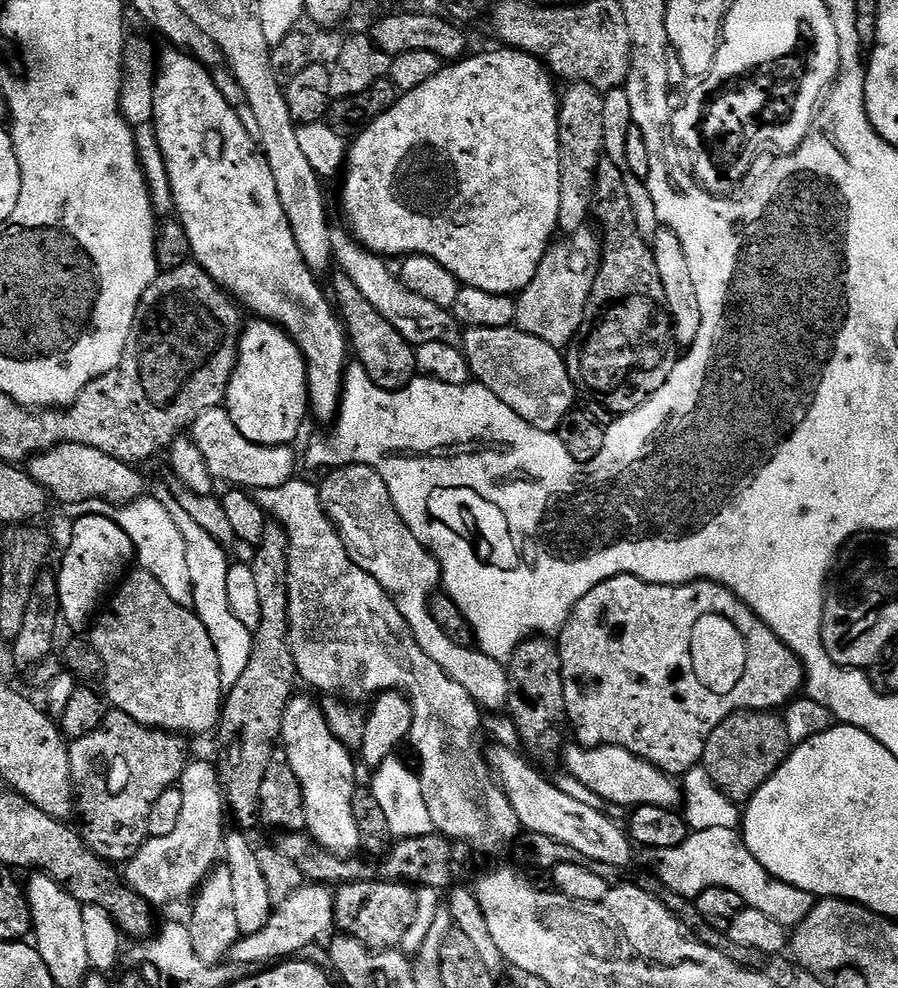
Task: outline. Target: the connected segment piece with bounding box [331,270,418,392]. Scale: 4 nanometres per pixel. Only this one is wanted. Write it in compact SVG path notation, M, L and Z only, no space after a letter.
M336 270L331 276L331 291L338 305L338 315L344 321L351 347L354 349L355 359L364 367L366 374L370 374L373 382L387 392L398 392L401 388L408 387L418 376L416 348L408 344L406 338L402 338L402 334L398 334L398 330L394 330L394 326L390 326L390 322L386 322L386 318L382 318L382 314L378 314L374 306L370 306L370 302L366 302L366 298L362 298L362 290L358 290L358 286L350 282L345 272Z

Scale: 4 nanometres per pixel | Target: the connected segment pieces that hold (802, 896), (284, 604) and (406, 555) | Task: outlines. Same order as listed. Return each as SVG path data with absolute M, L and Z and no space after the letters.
M737 829L693 831L682 846L661 848L655 856L654 874L670 890L695 898L702 894L702 890L729 888L742 898L745 906L762 910L762 914L774 918L774 922L789 930L794 930L804 921L814 903L814 897L806 890L798 890L798 886L790 886L768 873L766 866L750 854L743 835Z
M269 522L266 534L262 534L256 549L256 557L252 562L254 579L258 586L258 595L262 606L262 622L258 622L258 630L252 638L252 653L250 662L246 662L246 671L234 686L227 689L224 703L220 710L218 737L224 747L224 757L218 760L220 783L226 793L226 808L241 824L241 829L249 830L260 820L260 791L262 778L266 775L266 766L270 766L272 756L278 750L282 737L282 722L286 714L286 706L291 702L294 689L292 683L297 683L296 663L292 653L292 643L288 637L288 619L290 618L290 590L288 589L288 534L279 522Z
M346 464L343 468L333 468L327 473L324 481L319 481L320 500L324 510L340 532L340 537L348 545L350 558L366 574L370 574L391 596L394 606L398 606L398 614L410 626L412 636L418 646L470 698L474 698L481 709L489 713L499 713L508 707L508 669L501 661L490 658L485 652L463 648L458 642L450 642L446 634L442 634L438 622L434 622L434 614L430 614L428 602L441 587L442 579L440 562L433 552L402 522L402 514L394 506L394 498L390 498L390 490L386 490L386 482L382 474L378 474L370 466Z

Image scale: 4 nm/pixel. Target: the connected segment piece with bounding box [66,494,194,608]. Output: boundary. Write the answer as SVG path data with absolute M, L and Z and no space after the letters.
M145 494L139 500L130 500L124 503L110 500L91 500L90 502L78 502L67 505L69 521L74 522L83 516L105 516L110 518L126 534L132 536L132 544L136 547L135 559L139 567L145 572L154 574L158 582L162 582L162 590L178 602L178 606L192 608L194 602L194 586L190 582L190 569L186 563L186 542L174 526L174 518L170 518L170 510L162 506L162 502L157 500L155 495Z

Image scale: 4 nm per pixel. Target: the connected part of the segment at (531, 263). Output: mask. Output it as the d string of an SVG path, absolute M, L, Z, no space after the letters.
M507 46L501 47L499 50L501 52L480 52L477 56L469 55L467 58L461 58L449 63L447 66L441 67L440 72L434 74L434 78L430 78L430 82L425 82L424 85L418 86L418 90L410 90L403 93L397 99L396 104L390 106L390 110L386 110L386 114L379 116L366 131L361 132L359 136L355 137L346 152L346 167L342 172L344 189L340 192L340 200L344 203L344 216L348 219L349 224L347 224L347 227L350 229L352 235L356 237L356 243L362 248L367 248L369 252L374 252L377 256L383 256L385 258L391 258L391 256L397 256L397 258L403 258L405 256L434 258L434 262L446 266L446 270L450 270L450 274L454 274L454 278L460 281L461 285L465 288L477 288L478 290L487 290L489 294L502 294L503 296L515 297L526 286L530 286L530 282L534 282L534 274L538 274L538 266L542 262L544 255L548 253L548 249L553 243L554 237L557 235L560 227L560 223L558 222L558 202L562 194L562 166L560 165L558 122L560 121L561 101L558 99L558 92L556 96L555 86L552 85L554 83L552 73L535 56L531 56L525 52L518 52L516 49Z

